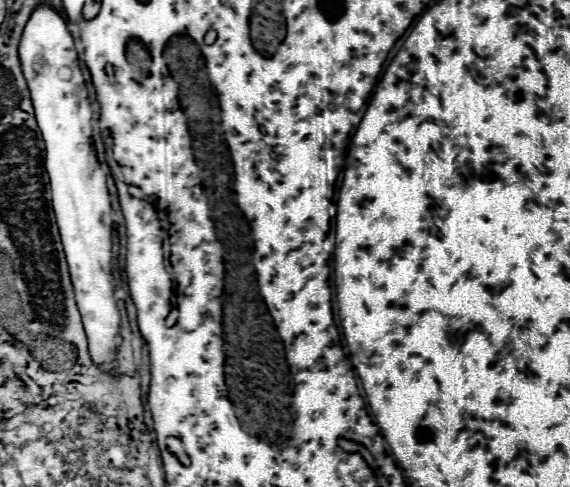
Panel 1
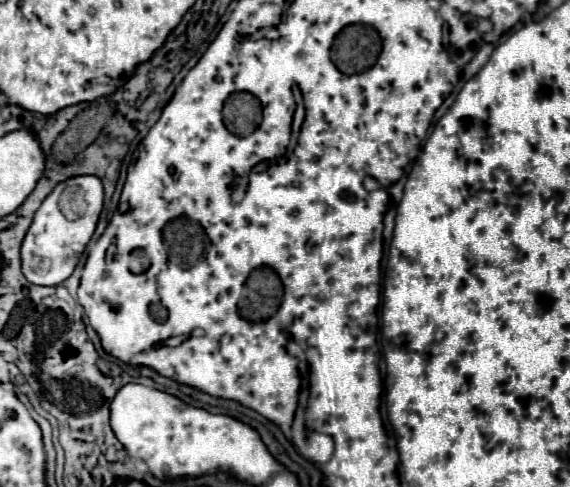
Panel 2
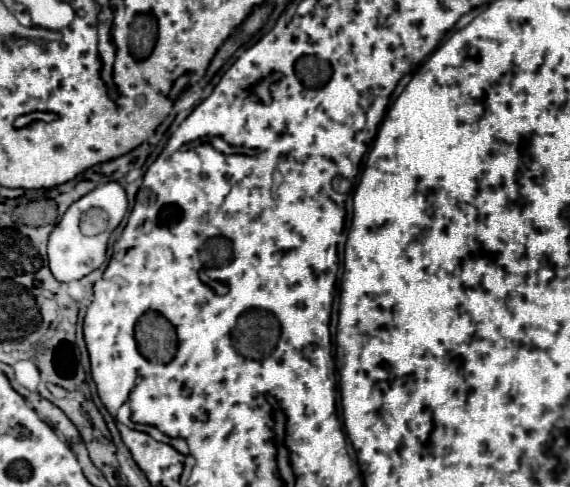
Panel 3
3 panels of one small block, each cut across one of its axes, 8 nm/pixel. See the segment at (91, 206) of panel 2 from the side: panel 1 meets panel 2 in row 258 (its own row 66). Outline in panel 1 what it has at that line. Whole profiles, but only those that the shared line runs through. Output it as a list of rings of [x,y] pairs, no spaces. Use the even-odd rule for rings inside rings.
[[[42,2],[24,28],[18,52],[32,94],[38,128],[46,142],[46,172],[52,186],[52,206],[70,266],[76,304],[88,336],[88,350],[96,364],[112,370],[110,364],[120,342],[120,312],[116,306],[110,268],[112,206],[106,190],[106,174],[92,148],[92,108],[88,104],[78,54],[74,50],[74,40],[66,30],[64,16],[54,12],[48,2]]]

